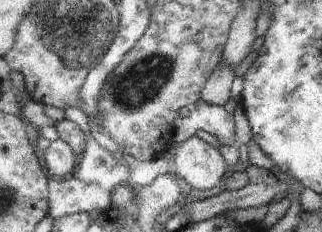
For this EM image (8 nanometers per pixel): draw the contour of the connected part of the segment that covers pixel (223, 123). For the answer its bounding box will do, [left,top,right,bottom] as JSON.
[175,99,240,145]

